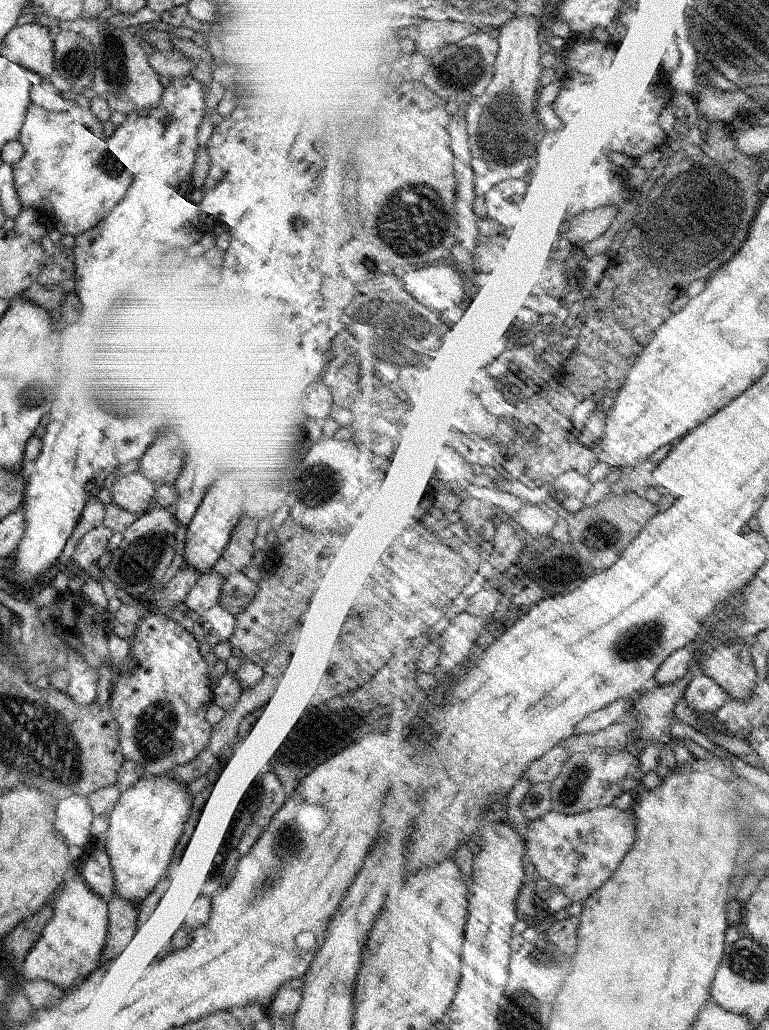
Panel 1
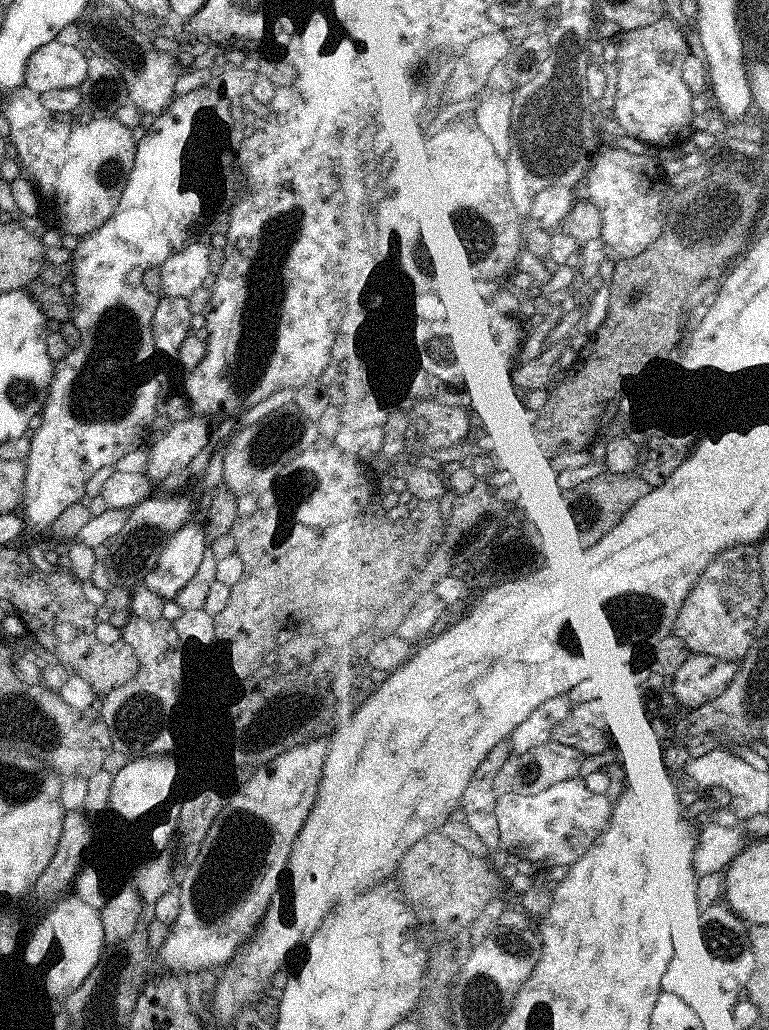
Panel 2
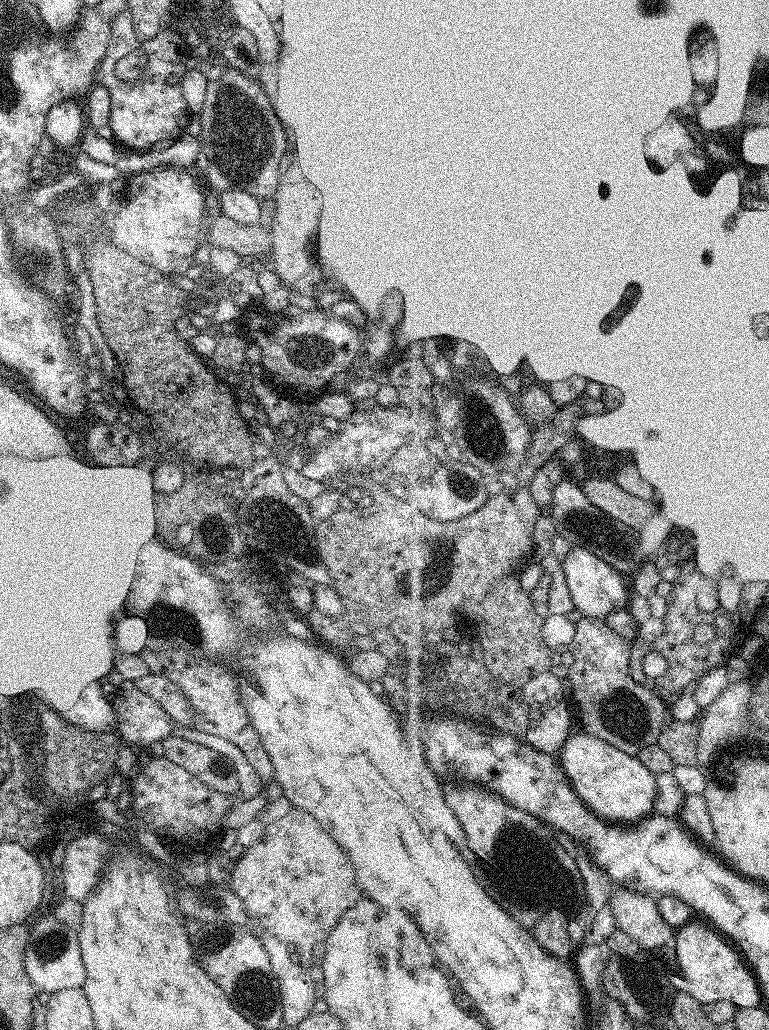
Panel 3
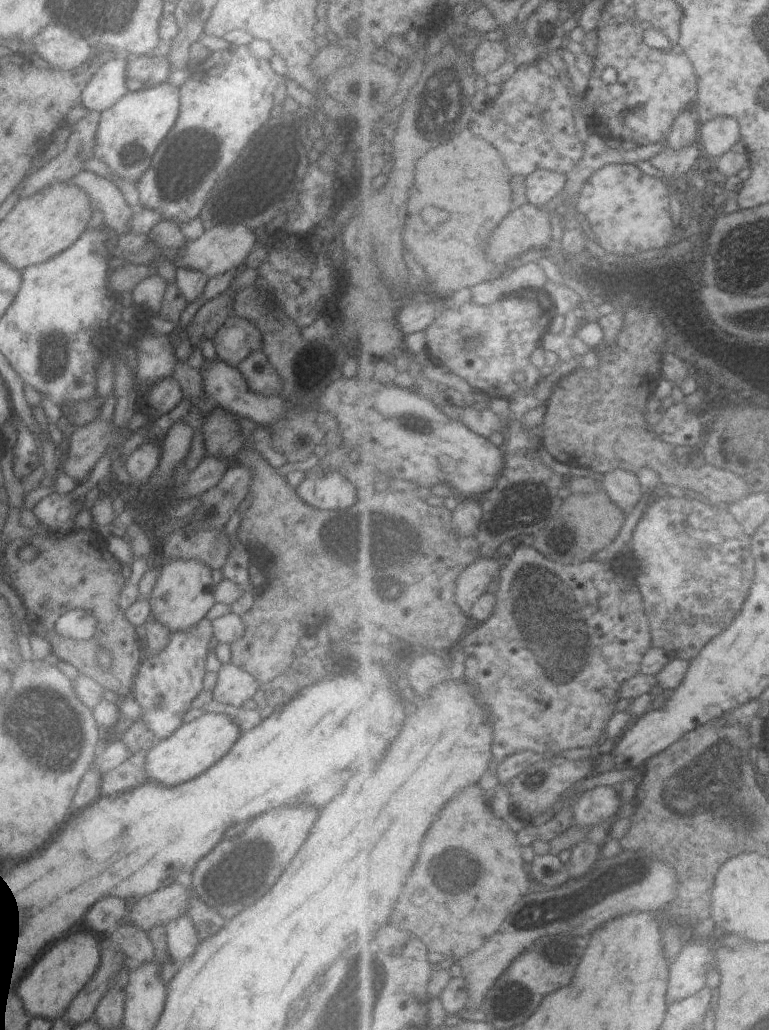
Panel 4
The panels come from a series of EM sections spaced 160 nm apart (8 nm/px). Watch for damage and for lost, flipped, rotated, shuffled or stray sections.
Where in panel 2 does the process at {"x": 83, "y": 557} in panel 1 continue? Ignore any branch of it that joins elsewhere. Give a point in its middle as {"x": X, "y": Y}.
{"x": 98, "y": 530}

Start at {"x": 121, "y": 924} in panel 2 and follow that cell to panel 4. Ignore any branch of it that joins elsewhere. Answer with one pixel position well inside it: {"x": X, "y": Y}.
{"x": 160, "y": 907}

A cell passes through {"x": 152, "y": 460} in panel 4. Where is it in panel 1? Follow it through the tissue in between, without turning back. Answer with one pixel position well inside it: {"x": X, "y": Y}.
{"x": 133, "y": 493}

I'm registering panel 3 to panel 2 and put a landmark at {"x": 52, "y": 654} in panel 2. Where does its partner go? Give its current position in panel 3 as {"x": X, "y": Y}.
{"x": 722, "y": 659}

